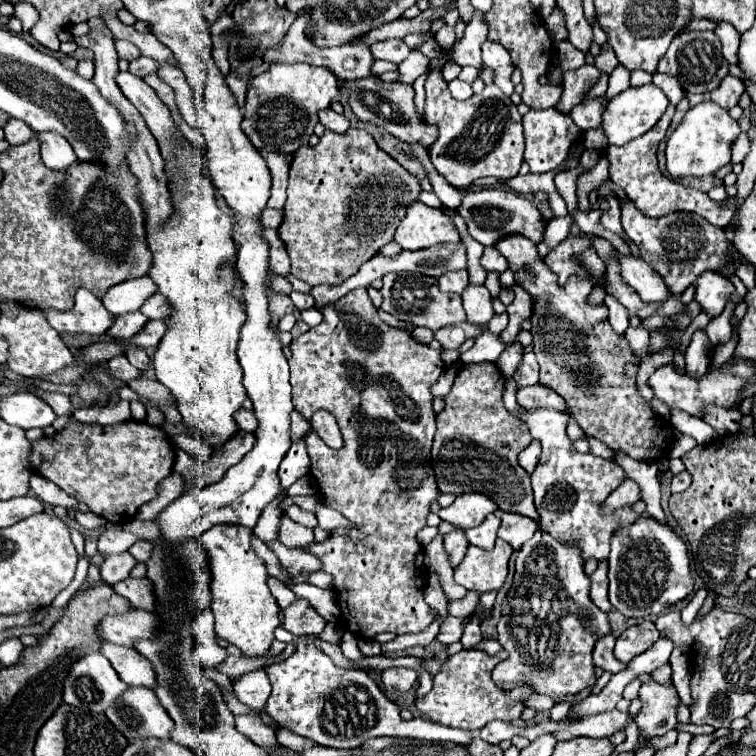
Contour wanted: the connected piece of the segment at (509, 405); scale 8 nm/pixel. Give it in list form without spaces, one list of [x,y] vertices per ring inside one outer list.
[[[513,377],[505,378],[505,392],[503,396],[505,408],[511,413],[520,414],[525,412],[525,409],[517,403],[516,399],[517,390],[518,387],[516,385],[514,378]]]

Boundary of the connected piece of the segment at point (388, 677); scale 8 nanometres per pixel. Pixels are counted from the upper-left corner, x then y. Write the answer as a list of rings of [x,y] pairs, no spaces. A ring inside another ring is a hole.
[[[388,668],[382,672],[382,686],[392,696],[406,694],[416,684],[416,680],[418,674],[410,668]]]

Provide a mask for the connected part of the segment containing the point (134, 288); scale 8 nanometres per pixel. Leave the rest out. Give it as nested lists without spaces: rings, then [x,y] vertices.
[[[134,278],[134,280],[126,280],[122,284],[116,284],[108,290],[101,299],[108,312],[114,316],[126,314],[126,312],[134,312],[140,310],[142,304],[156,292],[156,284],[148,278]]]

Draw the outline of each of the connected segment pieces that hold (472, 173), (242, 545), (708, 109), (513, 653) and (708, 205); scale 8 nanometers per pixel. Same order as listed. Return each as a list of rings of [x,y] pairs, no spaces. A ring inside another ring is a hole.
[[[432,70],[426,78],[426,108],[424,108],[422,118],[428,126],[436,126],[436,130],[438,130],[438,138],[430,148],[430,158],[432,158],[432,164],[436,166],[436,170],[452,186],[456,186],[456,188],[468,186],[474,180],[486,178],[486,176],[512,178],[518,174],[522,156],[524,156],[524,134],[522,134],[522,124],[520,124],[522,116],[520,116],[516,104],[508,96],[504,96],[504,92],[496,84],[490,84],[480,94],[474,94],[472,98],[458,102],[450,96],[448,86],[442,80],[442,70]]]
[[[222,524],[222,526],[210,528],[198,540],[206,556],[210,558],[210,568],[212,568],[210,588],[212,588],[212,614],[216,620],[216,636],[240,648],[244,656],[250,656],[250,658],[268,656],[270,646],[274,642],[274,630],[280,626],[280,606],[268,590],[268,584],[266,584],[268,572],[266,572],[264,560],[260,560],[250,546],[250,530],[236,524]]]
[[[706,100],[692,106],[682,118],[680,126],[672,132],[666,146],[666,168],[670,176],[710,176],[724,164],[730,164],[730,150],[740,132],[738,120],[734,120],[728,110],[720,108],[718,104]]]
[[[538,528],[536,534],[518,552],[514,586],[502,602],[498,642],[510,654],[510,658],[494,668],[492,680],[502,690],[510,690],[520,684],[532,684],[538,694],[548,694],[556,702],[560,702],[564,696],[580,692],[582,688],[592,686],[596,682],[592,648],[594,642],[608,632],[608,616],[600,612],[600,608],[596,608],[596,604],[592,604],[590,600],[590,578],[584,574],[584,560],[580,556],[580,548],[576,548],[576,544],[566,546],[550,532]]]
[[[670,104],[668,110],[664,112],[664,116],[658,120],[656,128],[652,128],[652,132],[646,132],[644,136],[638,136],[636,140],[624,144],[624,146],[608,146],[608,160],[610,160],[610,180],[614,184],[618,184],[628,196],[630,200],[634,200],[636,208],[640,208],[646,216],[664,216],[670,212],[694,212],[694,214],[702,214],[702,218],[708,220],[712,225],[725,228],[736,210],[738,198],[730,198],[726,202],[726,206],[722,206],[720,202],[714,202],[708,198],[708,194],[700,192],[700,190],[692,190],[692,188],[684,188],[680,184],[676,184],[672,178],[664,176],[658,168],[658,160],[656,160],[656,150],[660,140],[664,138],[670,120],[674,116],[674,106]]]

